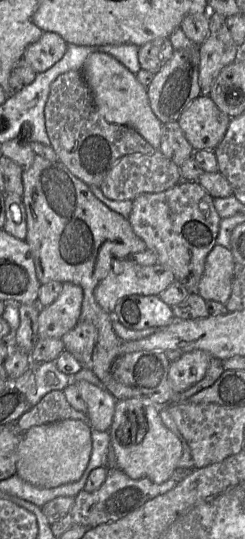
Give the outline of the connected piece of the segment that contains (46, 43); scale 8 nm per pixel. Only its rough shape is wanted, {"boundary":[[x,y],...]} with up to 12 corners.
{"boundary":[[44,32],[23,59],[38,74],[65,54],[68,44]]}

